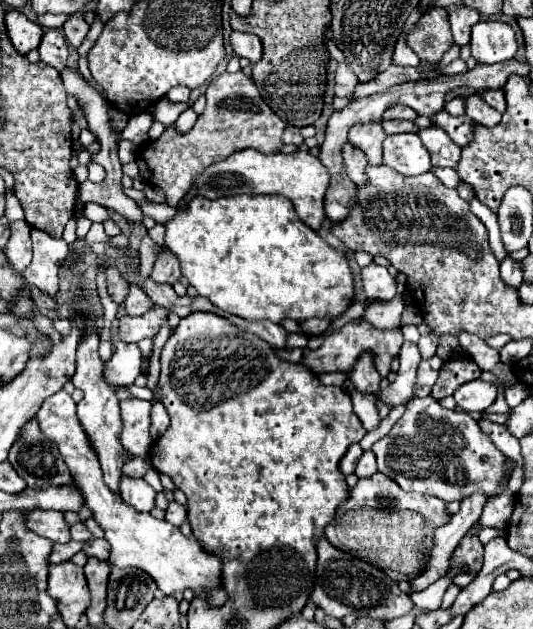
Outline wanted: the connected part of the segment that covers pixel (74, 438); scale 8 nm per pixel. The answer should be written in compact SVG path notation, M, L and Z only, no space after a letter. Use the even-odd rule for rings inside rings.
M54 393L42 403L36 417L42 433L58 445L74 483L86 499L86 507L94 511L94 519L104 529L106 541L112 547L108 561L120 569L136 567L148 573L164 595L174 595L176 591L190 589L194 595L204 595L210 607L222 607L226 603L226 591L222 589L222 559L206 551L198 539L182 535L180 529L168 521L154 519L150 513L138 515L130 505L126 505L122 499L118 499L116 493L106 487L102 469L98 467L98 457L88 445L88 437L78 423L74 399L68 393Z

